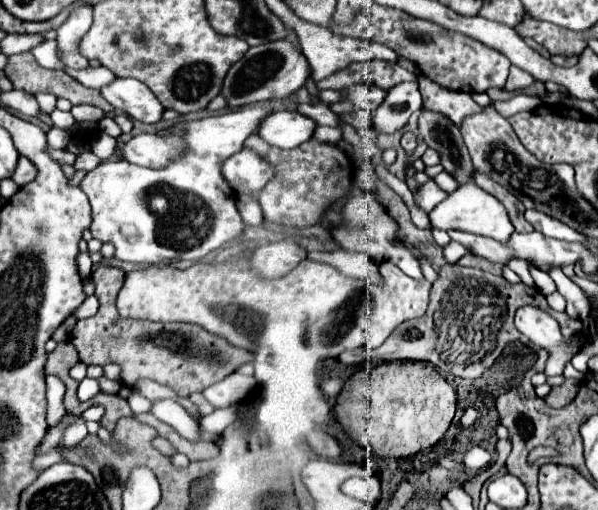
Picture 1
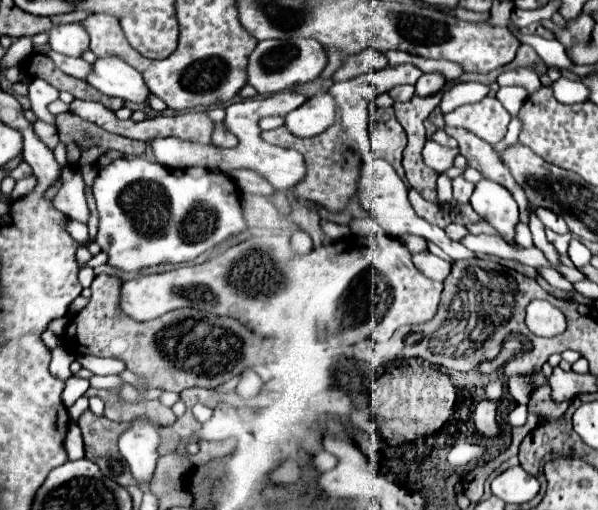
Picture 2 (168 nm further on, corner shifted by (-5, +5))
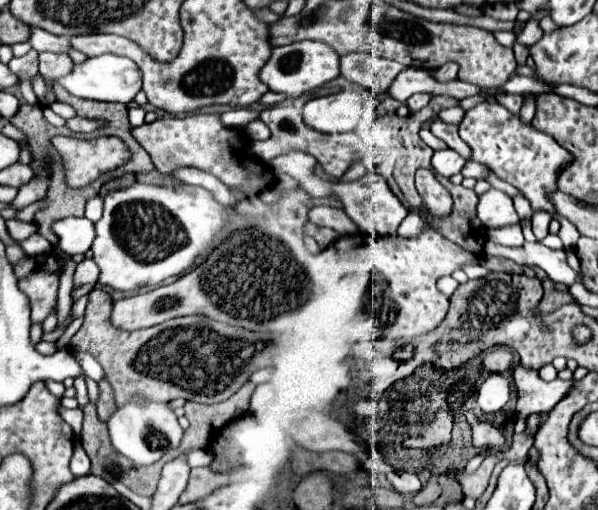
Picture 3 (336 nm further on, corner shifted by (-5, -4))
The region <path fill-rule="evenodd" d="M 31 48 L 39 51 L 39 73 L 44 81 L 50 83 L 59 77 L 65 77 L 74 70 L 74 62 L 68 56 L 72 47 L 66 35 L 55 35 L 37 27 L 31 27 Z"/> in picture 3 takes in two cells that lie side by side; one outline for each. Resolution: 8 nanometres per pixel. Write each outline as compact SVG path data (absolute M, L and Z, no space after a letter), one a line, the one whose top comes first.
M31 27L31 32L29 42L36 51L67 54L72 47L66 35L55 35L37 27Z
M39 52L39 73L50 83L74 70L74 62L64 53Z

